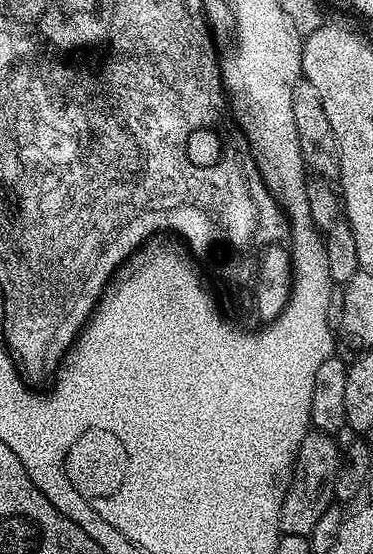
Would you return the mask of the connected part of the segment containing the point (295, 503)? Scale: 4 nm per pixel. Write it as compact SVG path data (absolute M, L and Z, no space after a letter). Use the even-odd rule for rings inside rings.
M309 431L305 439L301 439L301 447L295 456L295 472L291 474L291 486L281 503L280 534L310 538L313 527L317 527L317 519L321 519L335 501L335 480L341 460L341 445L335 440L332 434L318 431Z

